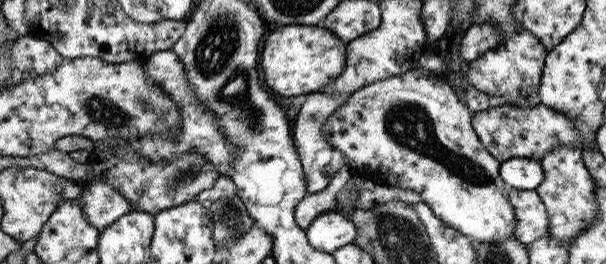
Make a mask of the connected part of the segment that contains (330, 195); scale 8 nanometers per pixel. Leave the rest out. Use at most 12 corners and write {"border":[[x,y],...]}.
{"border":[[346,164],[316,194],[295,208],[296,224],[306,230],[321,214],[339,210],[337,192],[354,176]]}

